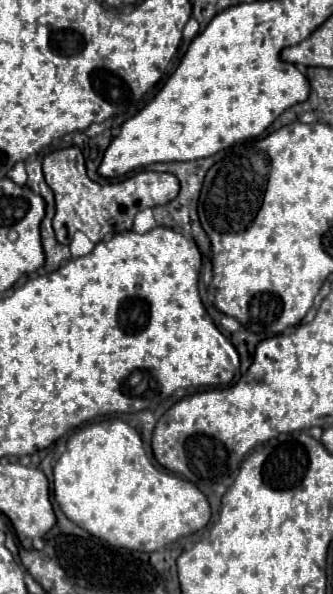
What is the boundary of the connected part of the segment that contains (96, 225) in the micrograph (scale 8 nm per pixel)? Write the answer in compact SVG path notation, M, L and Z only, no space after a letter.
M77 145L49 153L43 159L43 175L55 193L57 213L53 217L53 229L57 241L63 245L71 243L75 231L83 231L93 243L101 241L105 235L125 233L133 227L133 219L139 211L173 201L181 189L179 179L173 173L157 171L141 171L125 181L99 185L87 177L85 157Z

